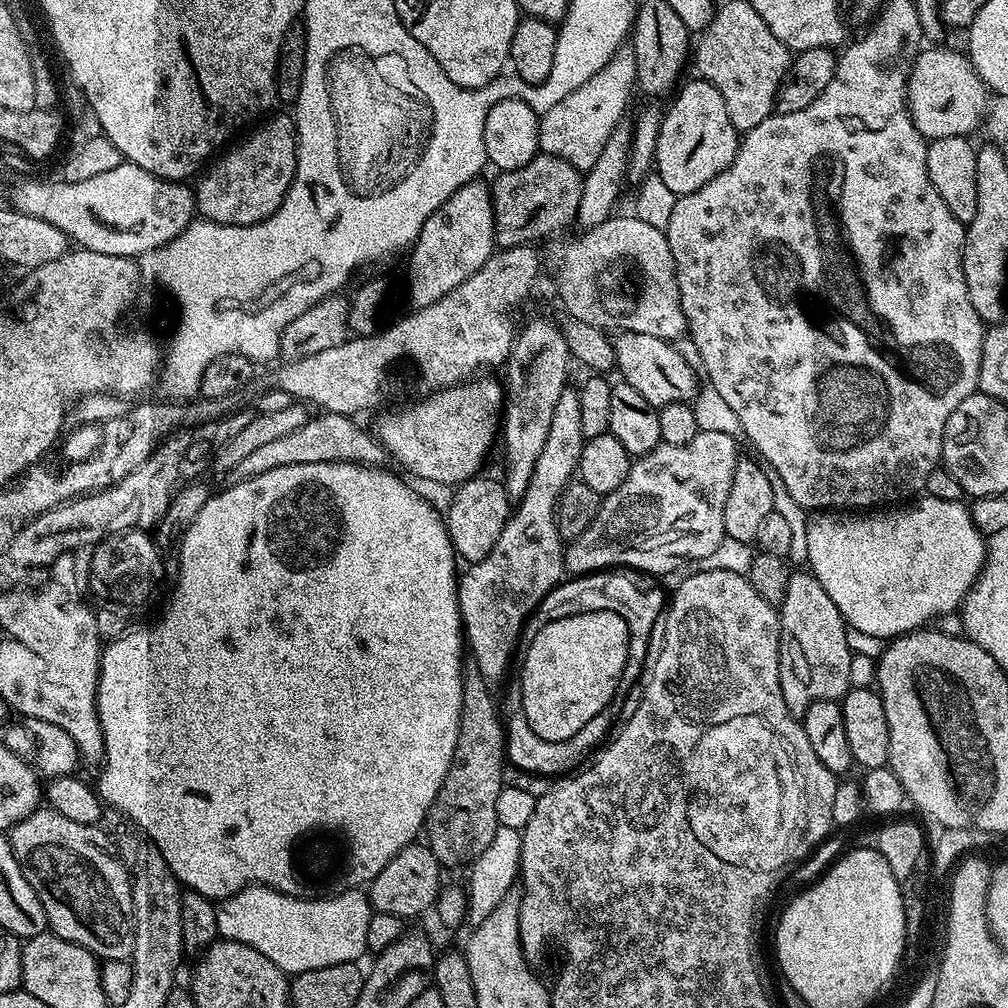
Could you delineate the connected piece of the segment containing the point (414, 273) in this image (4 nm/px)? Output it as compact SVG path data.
M477 178L454 190L454 194L450 194L450 198L446 198L446 202L442 202L442 206L438 206L438 210L434 210L430 218L426 218L416 243L411 245L412 257L408 260L408 300L412 303L413 309L430 306L438 302L438 298L450 294L454 286L462 286L462 282L466 282L470 274L482 270L484 263L491 258L493 252L497 251L492 190L482 181L483 179Z

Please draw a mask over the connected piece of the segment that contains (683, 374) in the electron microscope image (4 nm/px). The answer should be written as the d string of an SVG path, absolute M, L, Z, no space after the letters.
M619 332L613 337L612 345L615 350L616 368L621 372L621 379L632 386L644 399L657 408L670 404L689 403L693 401L700 389L695 369L684 360L671 341L651 337L650 334L634 334Z

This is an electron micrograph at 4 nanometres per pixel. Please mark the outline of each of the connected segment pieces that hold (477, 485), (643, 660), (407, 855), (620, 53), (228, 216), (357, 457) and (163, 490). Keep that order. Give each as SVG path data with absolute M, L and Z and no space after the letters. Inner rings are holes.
M477 474L459 485L453 491L456 493L448 504L448 512L446 511L450 542L457 557L468 564L476 564L486 558L490 550L494 550L494 542L498 542L498 534L502 534L510 515L510 497L504 484L499 479L491 480L484 475Z
M604 570L604 580L612 580L612 604L560 604L560 618L582 613L616 612L628 623L626 666L623 667L622 678L619 680L619 686L615 690L614 698L603 708L613 721L620 716L620 710L623 708L630 690L636 682L638 684L641 681L645 673L651 653L652 631L655 628L657 631L662 620L662 613L666 608L666 592L664 596L662 589L651 588L643 579L647 580L643 575L632 570Z
M413 842L408 844L367 885L366 895L369 905L382 914L394 914L401 918L420 916L435 905L442 891L440 884L441 864L428 848L427 843Z
M625 46L616 51L614 58L610 58L610 62L606 62L590 82L582 82L574 94L566 94L558 106L550 106L550 110L542 113L540 152L562 158L581 170L594 167L610 134L625 119L624 111L632 100L632 88L634 92L636 87L636 55L631 47Z
M291 115L271 116L267 117L269 120L261 128L256 128L249 134L248 140L242 141L237 148L229 147L229 152L221 160L213 159L199 173L194 191L196 211L203 219L213 220L219 224L246 226L260 224L280 209L280 204L286 198L288 187L296 173L296 122Z
M321 411L309 415L308 421L298 430L283 435L282 438L271 440L262 447L242 458L238 466L230 473L233 481L249 480L258 474L266 474L266 470L278 470L278 466L302 466L310 462L350 462L351 464L367 464L369 466L383 465L386 453L379 440L371 431L356 425L357 421L350 416ZM320 415L320 416L316 416Z
M183 428L169 435L146 461L116 484L100 492L82 495L56 508L49 508L36 519L29 520L10 542L7 551L3 553L3 560L23 567L26 563L46 562L58 550L93 547L117 528L153 529L167 512L179 483L184 454L192 442L188 432L191 431Z

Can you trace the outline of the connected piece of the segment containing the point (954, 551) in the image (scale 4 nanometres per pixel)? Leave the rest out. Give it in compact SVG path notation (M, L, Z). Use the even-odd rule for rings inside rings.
M927 494L921 495L912 503L907 505L907 507L909 506L908 509L904 509L904 506L892 506L887 510L869 512L864 510L824 510L813 515L806 526L806 546L808 547L806 564L812 575L818 578L818 582L822 582L822 590L826 590L826 594L830 594L834 606L838 606L844 622L849 628L862 630L862 634L876 636L882 641L902 636L905 632L923 629L927 625L924 624L927 620L935 621L942 614L957 611L963 605L968 596L968 591L974 586L974 582L980 579L980 572L984 568L984 557L988 555L986 537L984 533L978 530L967 503L946 502L943 498L934 498Z

